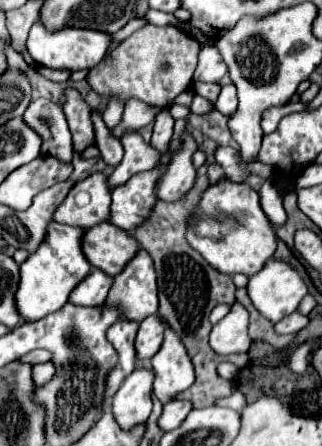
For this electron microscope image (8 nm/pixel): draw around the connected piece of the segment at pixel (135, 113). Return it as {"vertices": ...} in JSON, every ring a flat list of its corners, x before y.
{"vertices":[[129,98,127,104,125,104,125,114,123,114,123,120,117,128,113,128,111,132,121,138,121,132,125,130,139,130,143,126,147,126,149,122,155,120,155,116,161,112,161,108,153,108,137,98]]}

